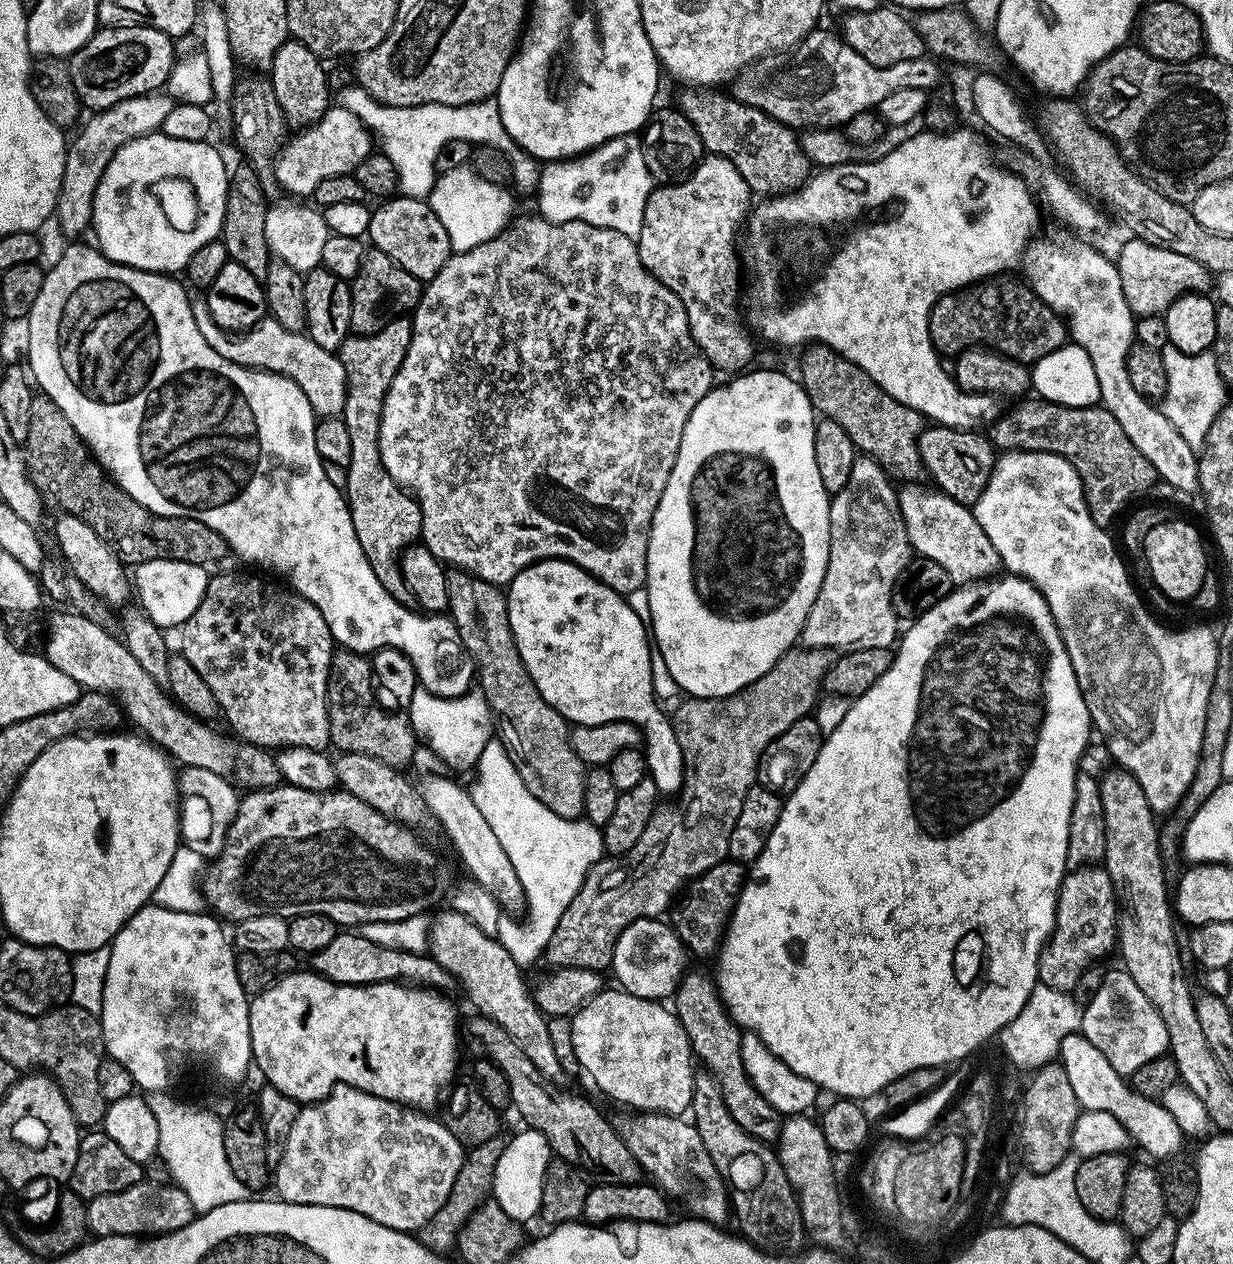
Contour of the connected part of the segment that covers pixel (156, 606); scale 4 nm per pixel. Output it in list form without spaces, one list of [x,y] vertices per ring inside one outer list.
[[[151,560],[135,565],[134,568],[134,596],[137,596],[139,607],[162,630],[179,629],[198,610],[202,598],[206,594],[206,586],[210,579],[210,572],[203,564],[191,564],[185,560]]]

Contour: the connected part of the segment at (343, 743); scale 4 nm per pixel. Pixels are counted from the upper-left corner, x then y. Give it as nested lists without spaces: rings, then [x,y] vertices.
[[[349,648],[333,651],[328,671],[331,747],[336,747],[337,753],[370,754],[370,758],[378,758],[378,762],[386,762],[390,767],[407,769],[415,758],[417,734],[403,711],[387,712],[382,705],[376,704],[376,696],[371,659],[365,653],[351,652]]]

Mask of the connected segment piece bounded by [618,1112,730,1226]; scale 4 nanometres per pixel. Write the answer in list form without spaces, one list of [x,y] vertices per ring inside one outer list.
[[[662,1112],[632,1114],[629,1120],[618,1124],[620,1137],[626,1142],[630,1154],[640,1163],[641,1169],[648,1172],[657,1188],[669,1197],[677,1196],[688,1200],[692,1207],[691,1215],[708,1224],[724,1226],[730,1220],[730,1193],[714,1166],[706,1146],[702,1146],[702,1134],[698,1134],[691,1119],[680,1116],[665,1116]]]

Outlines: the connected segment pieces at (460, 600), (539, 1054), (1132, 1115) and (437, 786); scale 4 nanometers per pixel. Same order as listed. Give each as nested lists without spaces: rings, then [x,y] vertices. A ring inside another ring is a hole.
[[[463,570],[448,572],[448,612],[451,623],[458,630],[464,643],[464,649],[472,656],[476,664],[475,679],[478,687],[486,694],[486,702],[492,711],[495,731],[504,749],[510,754],[526,790],[549,808],[567,820],[574,820],[584,815],[584,791],[586,790],[586,766],[574,752],[570,725],[542,694],[538,694],[538,686],[534,686],[534,678],[526,670],[522,662],[522,654],[518,654],[518,646],[514,642],[514,634],[510,630],[508,617],[508,598],[503,587],[487,584],[477,576],[471,576]]]
[[[449,910],[437,920],[431,921],[428,930],[430,955],[450,974],[456,977],[459,987],[472,999],[475,1011],[488,1020],[494,1021],[534,1062],[545,1080],[559,1081],[565,1075],[550,1043],[549,1017],[541,1012],[530,991],[530,984],[524,981],[521,964],[512,956],[507,943],[499,944],[495,935],[484,932],[469,916]]]
[[[1082,1032],[1070,1033],[1062,1038],[1058,1060],[1066,1070],[1066,1078],[1083,1111],[1113,1114],[1127,1130],[1129,1139],[1157,1160],[1171,1159],[1179,1153],[1184,1133],[1174,1116],[1161,1101],[1134,1091],[1125,1077],[1114,1070],[1106,1061],[1106,1056]]]
[[[432,774],[424,786],[419,789],[425,806],[429,808],[439,827],[446,835],[452,839],[452,844],[456,847],[456,852],[460,855],[460,860],[464,863],[464,868],[473,876],[475,883],[479,887],[485,888],[488,893],[495,898],[496,903],[508,908],[525,907],[524,887],[510,862],[506,858],[506,850],[502,850],[502,842],[494,835],[494,830],[490,830],[490,822],[482,818],[482,810],[474,806],[474,798],[467,787],[455,784],[452,780],[447,780],[444,776]]]

